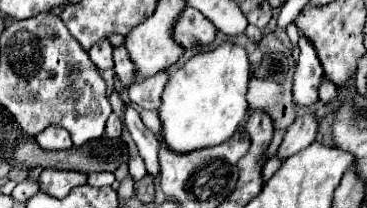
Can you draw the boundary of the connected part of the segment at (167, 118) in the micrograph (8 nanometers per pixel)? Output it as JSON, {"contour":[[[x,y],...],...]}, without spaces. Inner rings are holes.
{"contour":[[[223,42],[215,50],[199,52],[193,58],[189,58],[185,66],[181,66],[177,72],[171,74],[163,90],[163,104],[159,108],[159,118],[161,118],[161,134],[163,140],[169,144],[169,148],[175,152],[191,152],[207,146],[217,146],[229,140],[243,124],[243,118],[249,112],[249,104],[245,98],[249,78],[251,78],[251,64],[247,58],[247,50],[239,44]]]}

